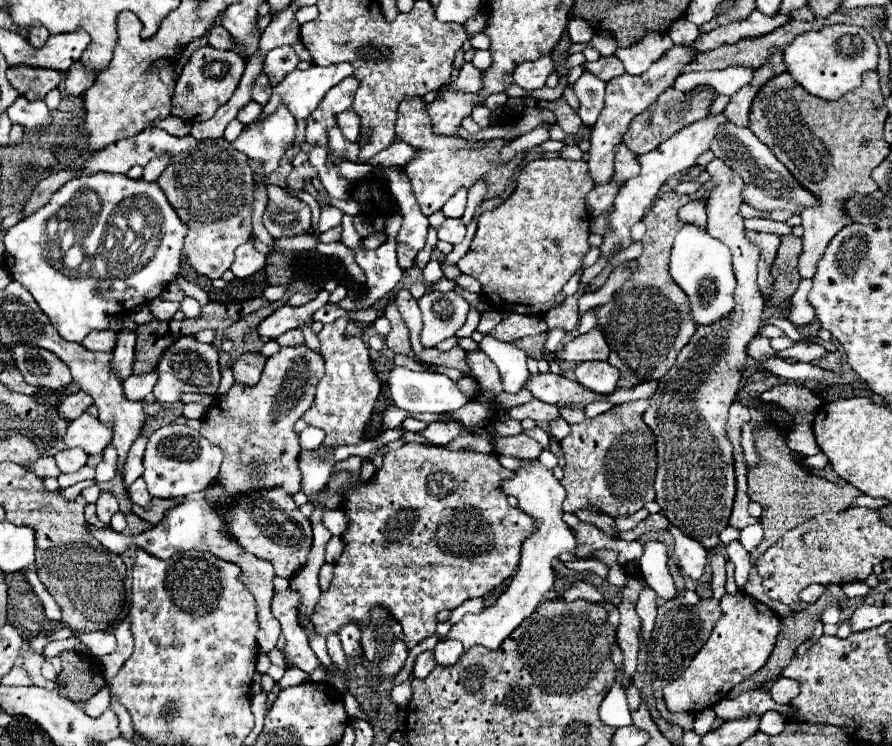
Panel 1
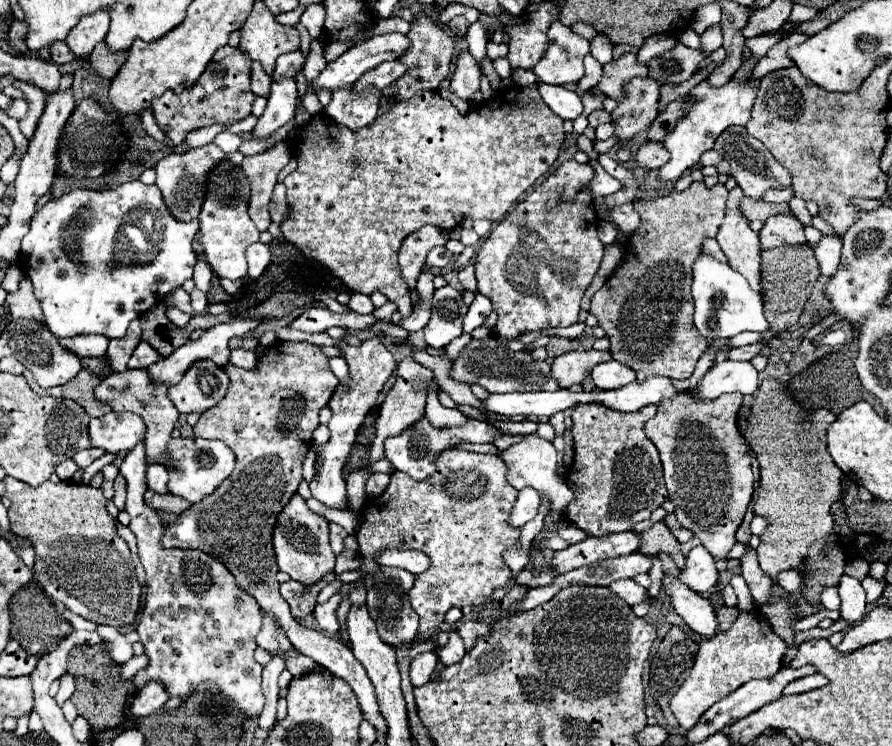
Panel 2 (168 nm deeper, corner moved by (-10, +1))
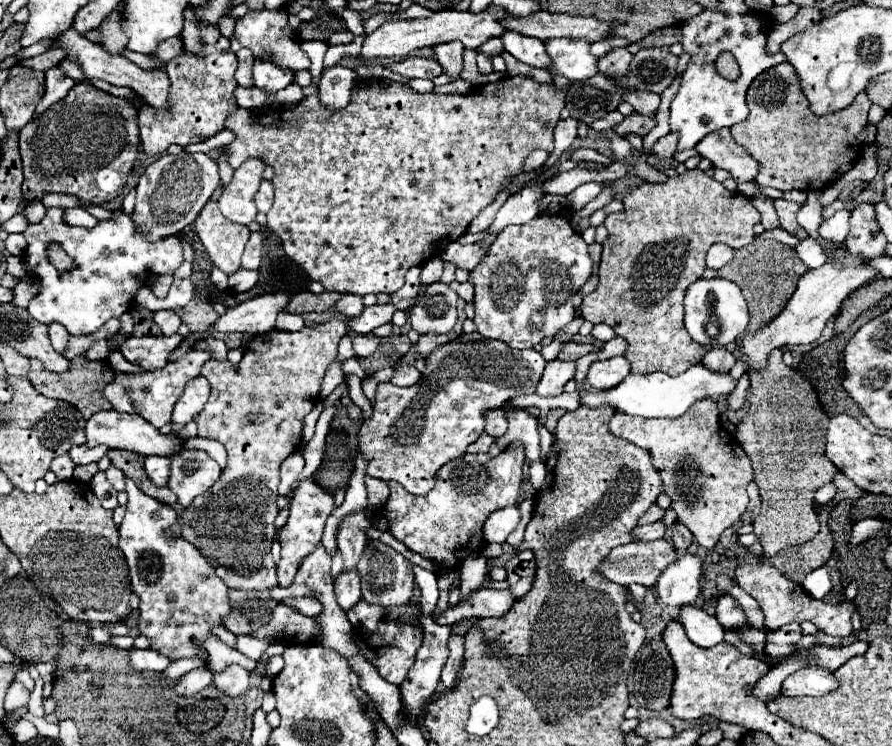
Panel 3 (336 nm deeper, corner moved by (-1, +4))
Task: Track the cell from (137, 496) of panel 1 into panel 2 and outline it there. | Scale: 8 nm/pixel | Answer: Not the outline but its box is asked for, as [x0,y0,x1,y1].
[148,464,168,494]

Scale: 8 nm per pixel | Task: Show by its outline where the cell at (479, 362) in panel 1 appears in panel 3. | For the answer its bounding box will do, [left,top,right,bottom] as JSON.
[359,333,545,495]

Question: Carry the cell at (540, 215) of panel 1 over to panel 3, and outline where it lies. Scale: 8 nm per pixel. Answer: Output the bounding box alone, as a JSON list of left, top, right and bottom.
[469,211,591,349]

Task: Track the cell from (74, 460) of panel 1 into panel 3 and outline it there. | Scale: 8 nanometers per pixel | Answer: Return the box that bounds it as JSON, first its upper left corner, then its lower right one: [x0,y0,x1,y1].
[69,445,107,465]

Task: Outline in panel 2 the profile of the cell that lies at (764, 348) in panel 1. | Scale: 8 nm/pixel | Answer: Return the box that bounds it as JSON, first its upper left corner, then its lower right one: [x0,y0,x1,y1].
[728,344,766,360]

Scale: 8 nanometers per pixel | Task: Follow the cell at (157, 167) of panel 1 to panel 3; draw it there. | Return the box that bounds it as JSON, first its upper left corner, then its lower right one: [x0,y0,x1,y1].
[133,151,219,241]

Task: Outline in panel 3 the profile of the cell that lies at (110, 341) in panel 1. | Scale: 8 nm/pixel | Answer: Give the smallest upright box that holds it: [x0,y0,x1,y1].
[49,323,71,353]

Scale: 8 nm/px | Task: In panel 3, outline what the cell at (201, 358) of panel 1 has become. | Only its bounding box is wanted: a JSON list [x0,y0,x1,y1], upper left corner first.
[173,375,209,427]

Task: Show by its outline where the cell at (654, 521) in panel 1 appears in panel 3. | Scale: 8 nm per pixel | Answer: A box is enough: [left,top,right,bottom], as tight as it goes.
[673,523,693,549]

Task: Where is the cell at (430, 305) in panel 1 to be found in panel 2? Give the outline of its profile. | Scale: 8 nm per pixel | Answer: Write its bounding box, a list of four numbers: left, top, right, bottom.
[424,286,468,348]

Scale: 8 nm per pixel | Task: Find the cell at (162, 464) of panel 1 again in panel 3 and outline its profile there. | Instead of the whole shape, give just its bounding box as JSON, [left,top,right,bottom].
[167,449,219,507]

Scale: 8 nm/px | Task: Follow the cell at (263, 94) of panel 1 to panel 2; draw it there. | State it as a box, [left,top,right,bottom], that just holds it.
[250,62,272,96]

